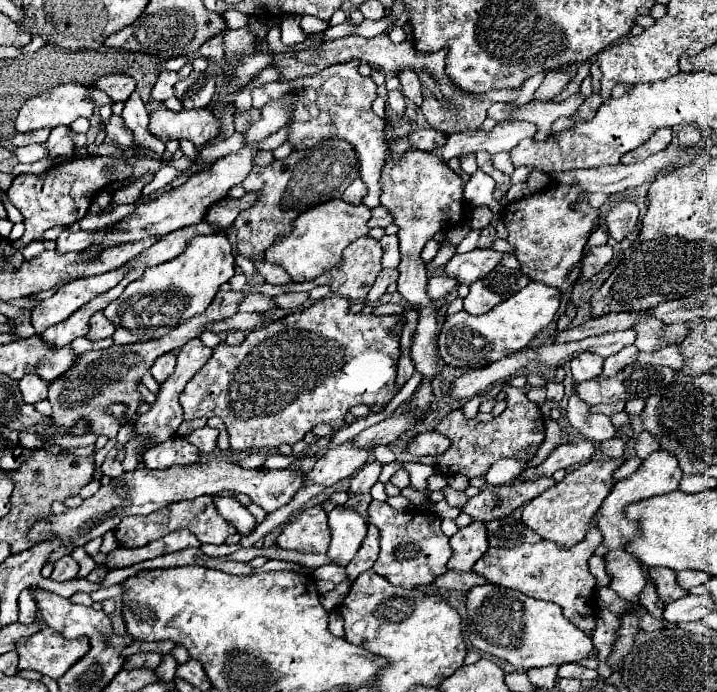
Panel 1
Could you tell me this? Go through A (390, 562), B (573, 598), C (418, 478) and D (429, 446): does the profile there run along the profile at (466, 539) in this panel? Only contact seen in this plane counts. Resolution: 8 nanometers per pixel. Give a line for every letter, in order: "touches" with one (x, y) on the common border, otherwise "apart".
A: touches (451, 555)
B: touches (478, 558)
C: apart
D: apart

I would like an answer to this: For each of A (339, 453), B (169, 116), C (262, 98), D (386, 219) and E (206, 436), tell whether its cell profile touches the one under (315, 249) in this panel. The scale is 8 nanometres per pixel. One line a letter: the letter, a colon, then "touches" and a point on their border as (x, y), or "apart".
A: apart
B: apart
C: touches (367, 206)
D: touches (369, 219)
E: apart

